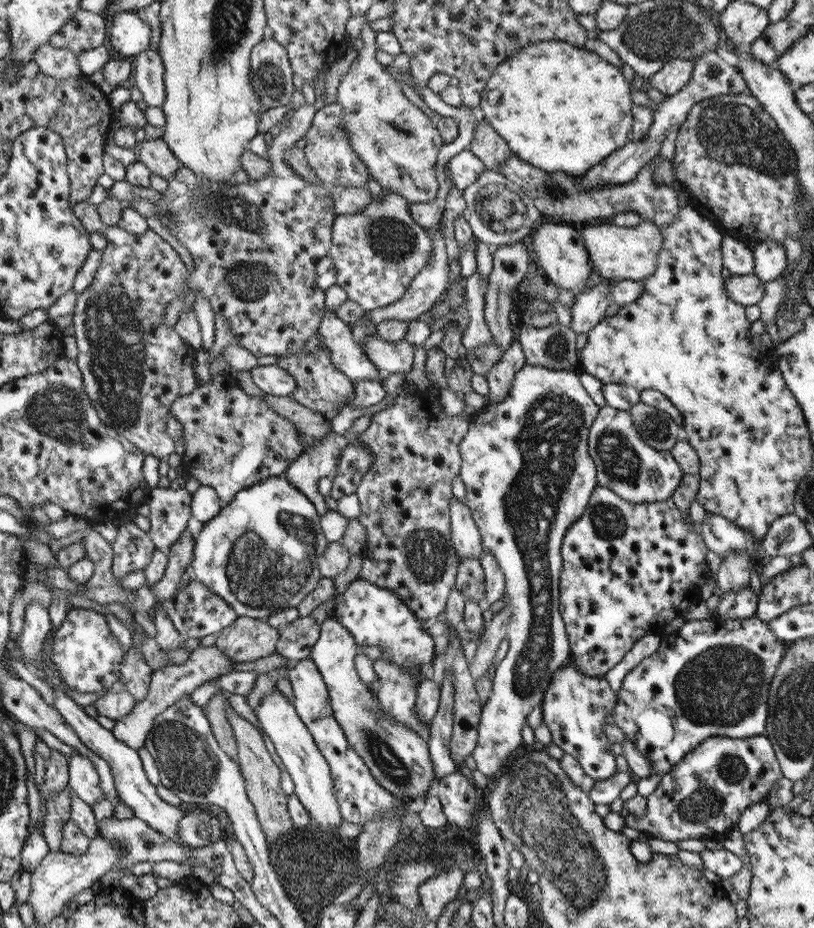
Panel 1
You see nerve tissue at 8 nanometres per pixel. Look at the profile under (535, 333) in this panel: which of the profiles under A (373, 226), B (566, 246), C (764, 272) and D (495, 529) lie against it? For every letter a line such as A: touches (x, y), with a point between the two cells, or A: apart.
A: apart
B: apart
C: apart
D: touches (537, 365)

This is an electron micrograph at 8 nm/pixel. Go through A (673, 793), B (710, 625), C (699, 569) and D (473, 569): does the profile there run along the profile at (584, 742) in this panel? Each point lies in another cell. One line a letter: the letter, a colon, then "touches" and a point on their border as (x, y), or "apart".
A: apart
B: touches (616, 703)
C: touches (583, 671)
D: apart

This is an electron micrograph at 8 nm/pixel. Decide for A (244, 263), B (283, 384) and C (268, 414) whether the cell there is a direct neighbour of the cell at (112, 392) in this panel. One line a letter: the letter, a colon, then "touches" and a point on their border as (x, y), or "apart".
A: touches (172, 301)
B: apart
C: touches (181, 396)

